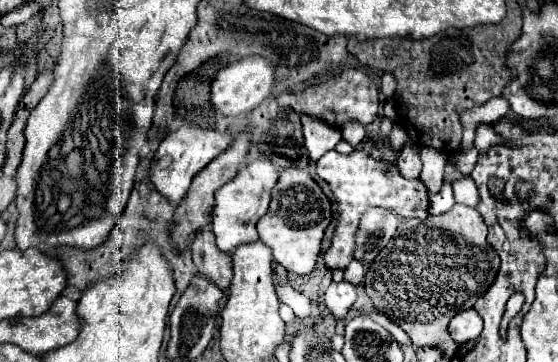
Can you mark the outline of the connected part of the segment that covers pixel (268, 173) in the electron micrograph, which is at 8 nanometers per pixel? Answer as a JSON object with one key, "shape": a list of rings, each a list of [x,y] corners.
{"shape":[[[261,158],[255,160],[239,170],[239,174],[229,180],[217,194],[215,194],[215,208],[213,208],[213,234],[217,238],[217,246],[223,252],[233,252],[235,246],[243,242],[257,240],[255,224],[267,212],[271,202],[271,190],[277,184],[279,172],[271,160]]]}

